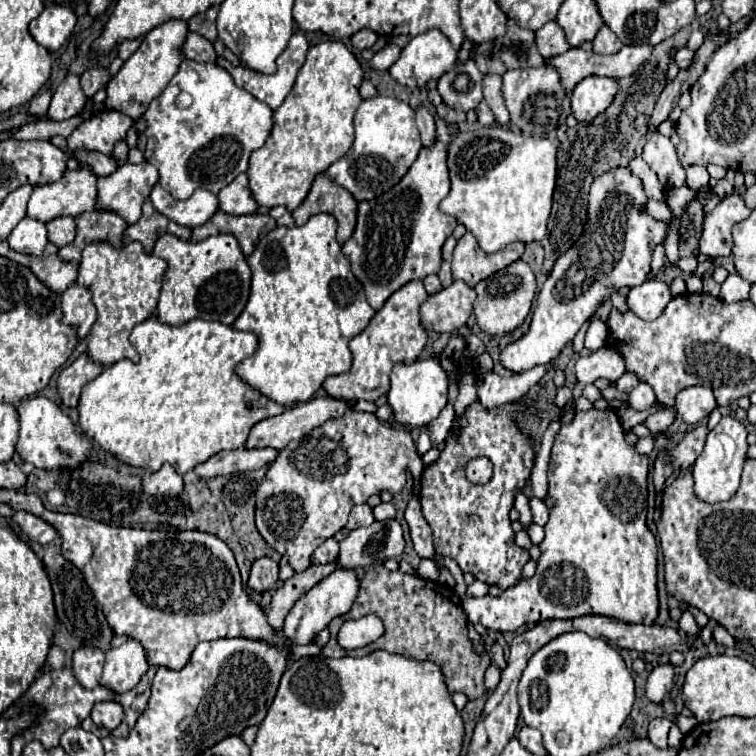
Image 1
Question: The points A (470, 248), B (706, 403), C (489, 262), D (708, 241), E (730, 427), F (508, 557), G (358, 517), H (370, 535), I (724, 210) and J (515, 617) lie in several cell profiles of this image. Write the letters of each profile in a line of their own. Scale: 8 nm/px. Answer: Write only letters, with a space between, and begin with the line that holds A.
A C
B
D I
E
F
G
H
J

